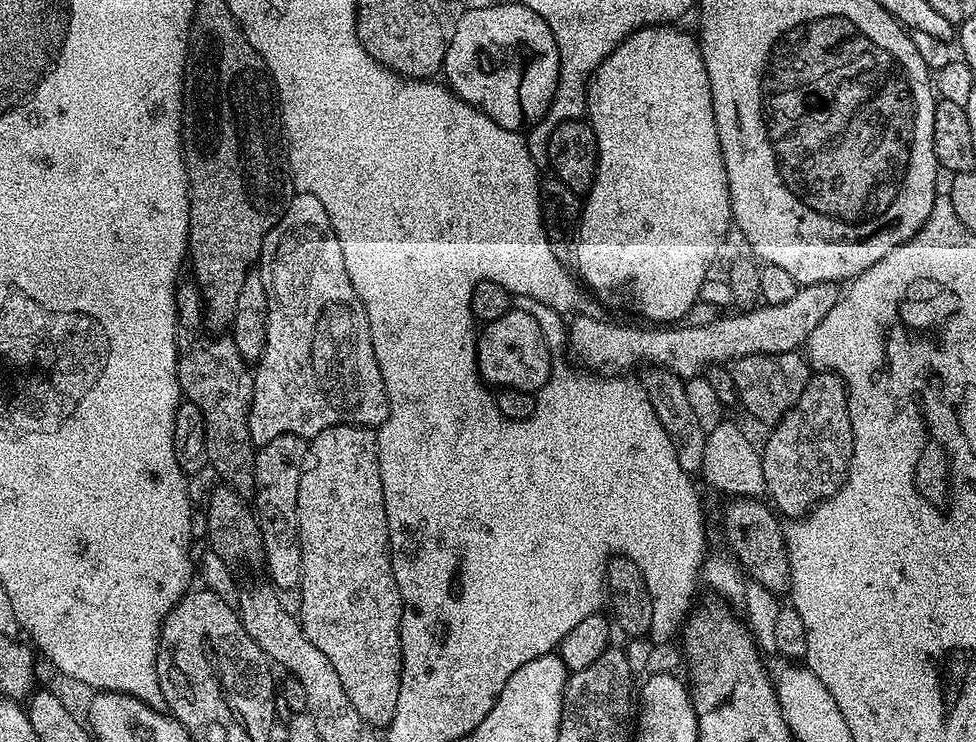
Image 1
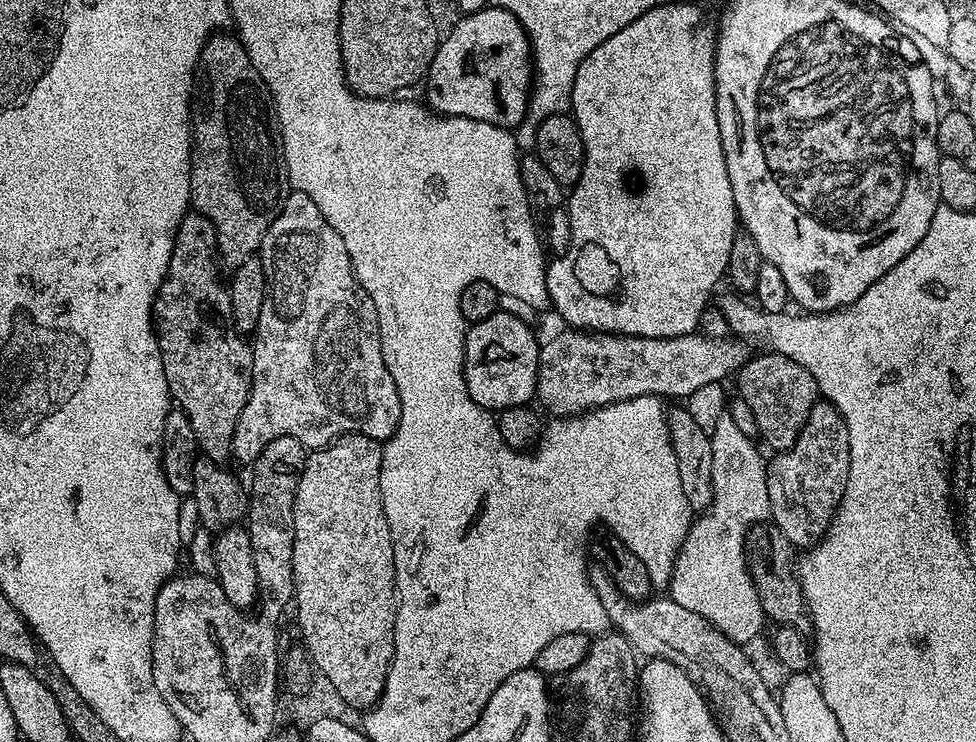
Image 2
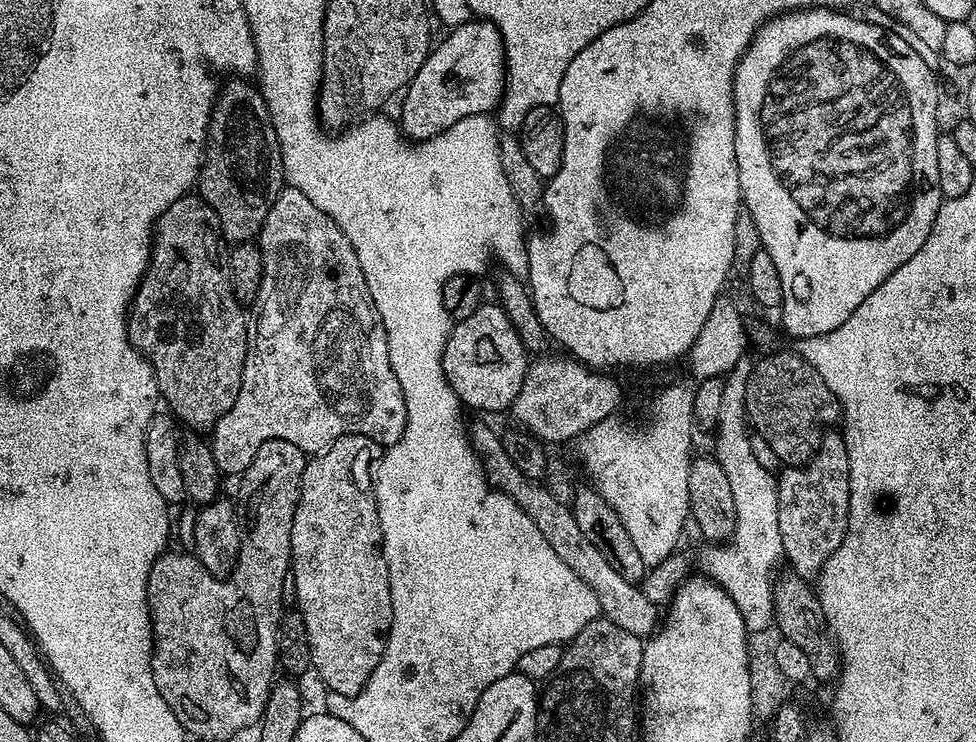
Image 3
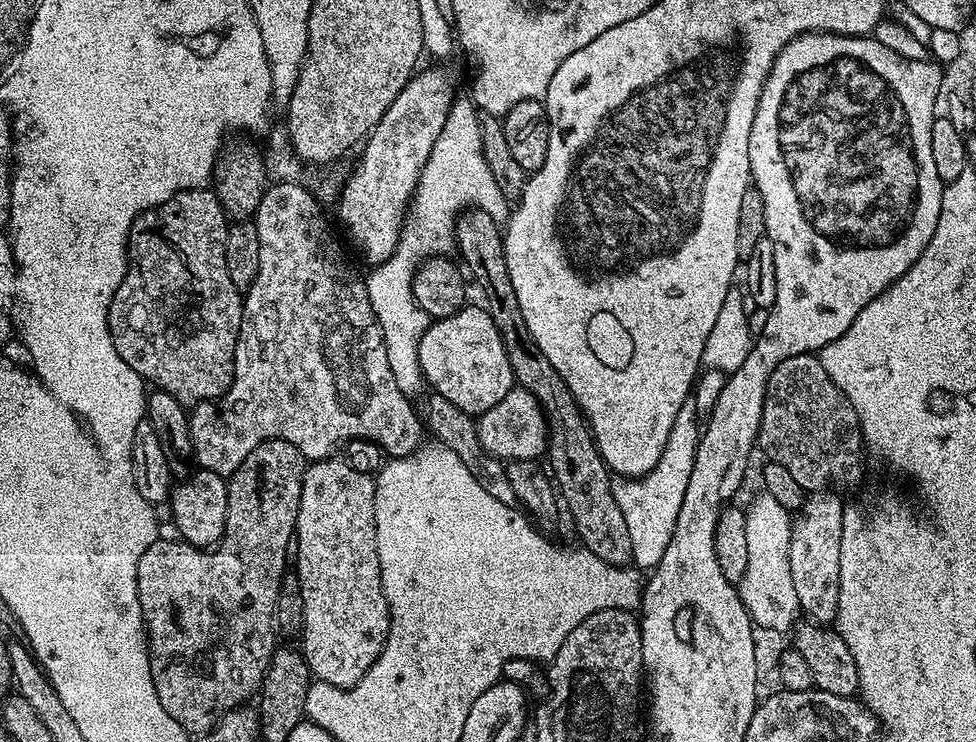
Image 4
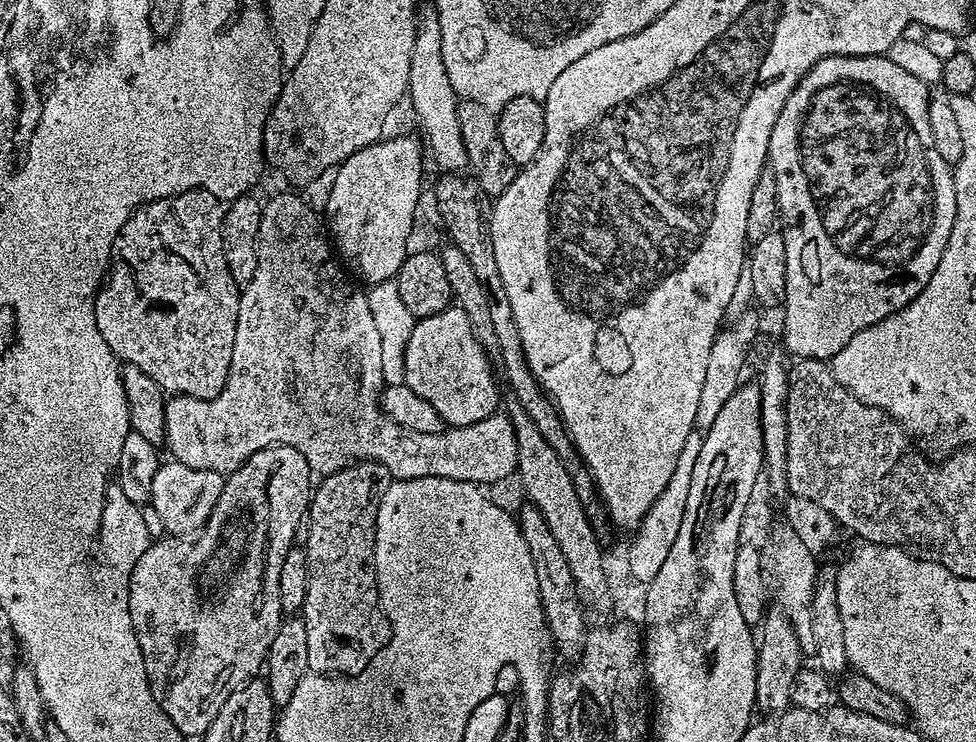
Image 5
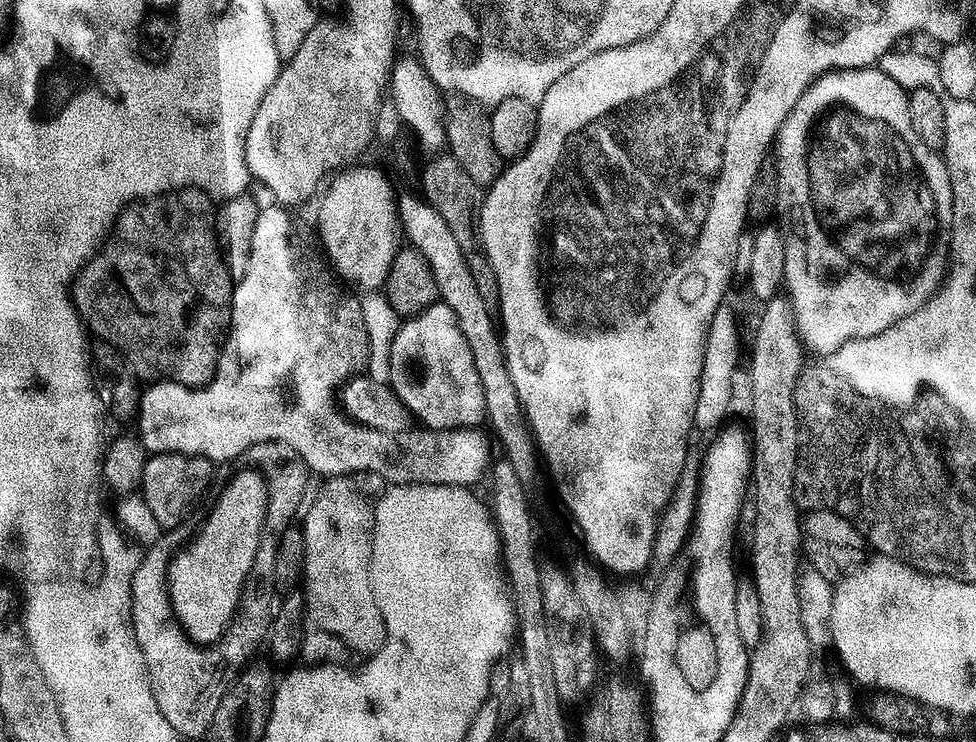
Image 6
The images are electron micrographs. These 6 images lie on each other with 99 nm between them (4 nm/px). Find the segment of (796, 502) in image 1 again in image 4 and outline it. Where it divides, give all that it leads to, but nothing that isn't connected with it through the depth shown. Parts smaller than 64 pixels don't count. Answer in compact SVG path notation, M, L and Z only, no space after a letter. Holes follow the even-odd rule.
M812 494L807 499L800 517L798 515L795 517L792 526L790 578L794 581L801 613L809 621L826 626L835 621L838 610L844 506L827 494Z

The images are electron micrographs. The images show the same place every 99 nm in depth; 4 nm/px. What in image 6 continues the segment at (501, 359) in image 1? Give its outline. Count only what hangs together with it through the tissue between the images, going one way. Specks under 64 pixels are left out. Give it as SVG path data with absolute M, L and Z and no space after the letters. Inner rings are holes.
M443 302L401 323L390 348L388 384L425 429L474 428L485 423L482 382L478 370L474 370L470 346L450 306Z

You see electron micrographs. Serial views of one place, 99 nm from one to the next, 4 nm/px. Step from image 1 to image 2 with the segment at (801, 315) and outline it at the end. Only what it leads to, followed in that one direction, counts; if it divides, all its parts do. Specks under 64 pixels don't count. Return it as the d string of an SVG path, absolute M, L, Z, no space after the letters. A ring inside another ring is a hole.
M563 330L557 336L546 339L540 346L540 361L538 362L538 378L536 379L536 395L535 399L540 400L539 407L545 413L551 414L553 417L561 416L579 416L585 412L592 411L593 408L601 408L607 404L614 402L622 402L630 398L638 398L639 396L658 396L661 398L669 398L668 396L681 396L687 398L694 393L694 390L701 389L702 386L711 383L721 383L727 381L727 376L739 373L740 367L750 358L749 345L740 338L717 338L707 334L693 334L690 336L675 336L674 338L642 338L641 336L618 336L611 332L590 332L584 330Z

